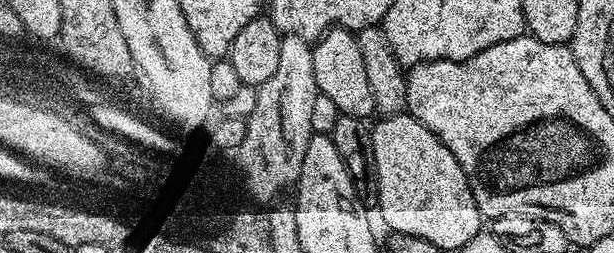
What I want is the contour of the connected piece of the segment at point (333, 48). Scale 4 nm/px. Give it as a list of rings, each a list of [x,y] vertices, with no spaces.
[[[331,27],[313,44],[313,49],[312,73],[316,77],[318,93],[335,103],[339,115],[369,120],[375,114],[372,88],[368,85],[364,57],[360,53],[355,32],[344,27]]]

